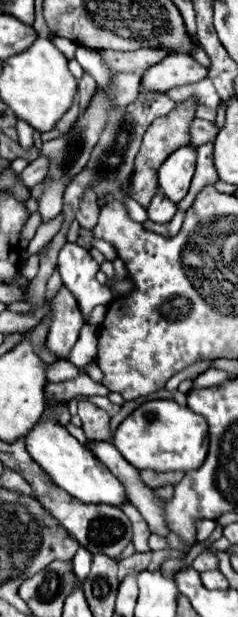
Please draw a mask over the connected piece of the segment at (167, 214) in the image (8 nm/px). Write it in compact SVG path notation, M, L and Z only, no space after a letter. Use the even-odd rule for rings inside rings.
M156 193L154 199L152 199L152 203L148 205L148 217L150 217L152 221L156 221L156 223L166 223L166 221L170 221L170 219L174 217L174 213L176 213L176 203L170 201L170 199L168 199L166 195L162 195L162 193Z

